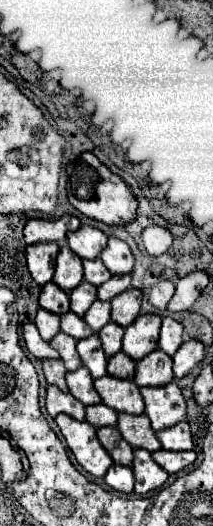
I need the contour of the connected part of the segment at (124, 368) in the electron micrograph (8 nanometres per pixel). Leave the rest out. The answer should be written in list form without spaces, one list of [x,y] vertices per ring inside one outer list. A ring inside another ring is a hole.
[[[122,351],[118,355],[112,355],[108,359],[108,373],[112,377],[118,377],[118,379],[134,379],[134,371],[136,371],[134,359],[130,359],[128,355],[124,355]]]

